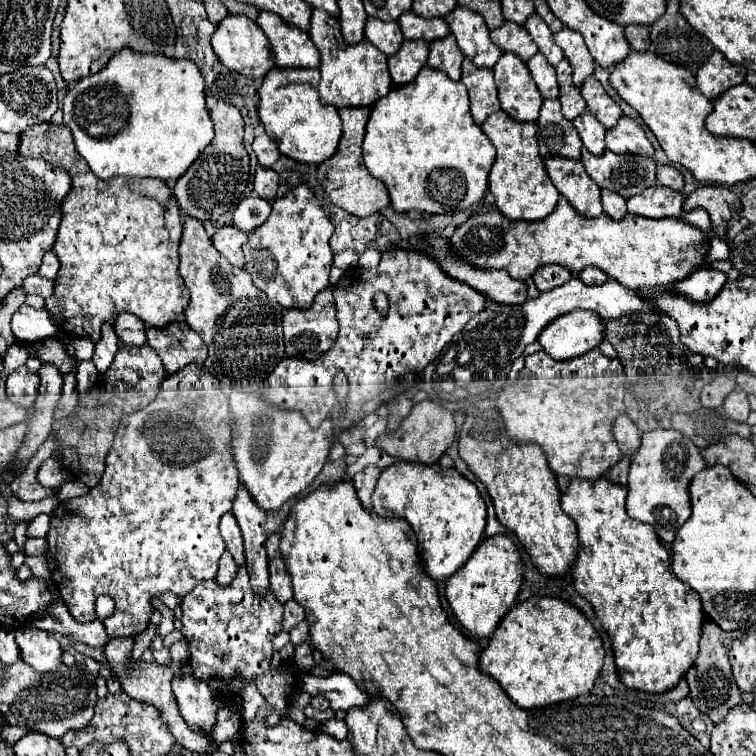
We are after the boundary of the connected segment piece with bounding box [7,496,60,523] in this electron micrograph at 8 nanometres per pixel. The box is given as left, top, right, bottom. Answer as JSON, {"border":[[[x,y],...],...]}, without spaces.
{"border":[[[50,496],[38,502],[19,501],[17,497],[7,501],[7,509],[9,509],[9,517],[15,519],[15,523],[27,519],[33,521],[33,517],[45,512],[46,510],[54,510],[60,501],[57,496]]]}

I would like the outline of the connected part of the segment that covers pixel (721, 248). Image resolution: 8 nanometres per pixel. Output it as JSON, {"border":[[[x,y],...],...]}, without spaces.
{"border":[[[713,236],[710,246],[711,249],[707,257],[709,261],[729,259],[729,248],[725,242],[725,239]]]}

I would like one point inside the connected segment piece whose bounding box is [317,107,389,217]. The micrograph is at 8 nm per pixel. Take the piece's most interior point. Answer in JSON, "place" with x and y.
{"place":[345,179]}

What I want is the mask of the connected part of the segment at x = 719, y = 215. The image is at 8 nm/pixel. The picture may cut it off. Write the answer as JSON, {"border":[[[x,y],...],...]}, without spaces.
{"border":[[[699,187],[685,199],[685,209],[703,207],[711,215],[713,229],[719,237],[725,237],[727,221],[741,211],[739,197],[725,187]]]}

